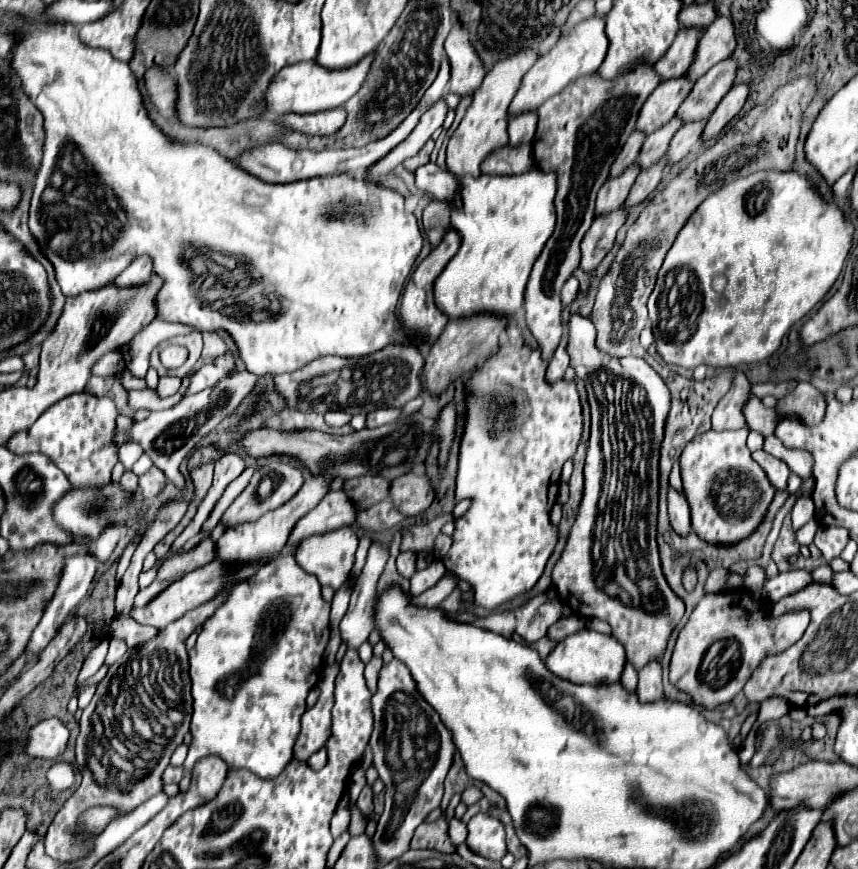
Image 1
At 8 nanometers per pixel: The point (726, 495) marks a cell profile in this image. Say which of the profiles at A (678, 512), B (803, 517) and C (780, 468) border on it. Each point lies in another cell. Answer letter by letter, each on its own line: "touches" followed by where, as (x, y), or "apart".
A: touches (689, 510)
B: apart
C: touches (763, 471)

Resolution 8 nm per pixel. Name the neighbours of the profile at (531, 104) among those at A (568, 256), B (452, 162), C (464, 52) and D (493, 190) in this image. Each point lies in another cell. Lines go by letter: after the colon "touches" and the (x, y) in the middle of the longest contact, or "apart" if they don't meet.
A: touches (564, 89)
B: touches (518, 88)
C: apart
D: apart

